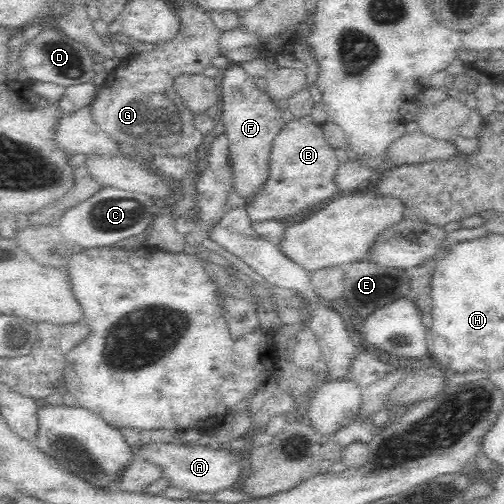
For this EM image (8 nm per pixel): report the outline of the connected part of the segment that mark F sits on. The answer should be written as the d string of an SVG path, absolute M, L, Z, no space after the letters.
M233 64L223 74L220 84L221 99L223 100L221 120L224 122L224 135L228 140L229 168L233 190L242 198L246 208L253 205L268 188L272 178L272 148L276 136L286 126L282 119L283 112L278 110L274 99L263 93L256 85L256 79L240 67Z

